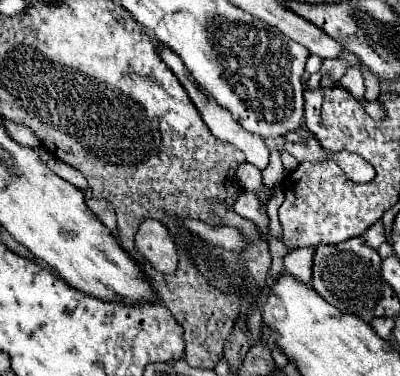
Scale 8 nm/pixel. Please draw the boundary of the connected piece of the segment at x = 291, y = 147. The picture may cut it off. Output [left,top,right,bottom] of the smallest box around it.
[284,136,326,162]

